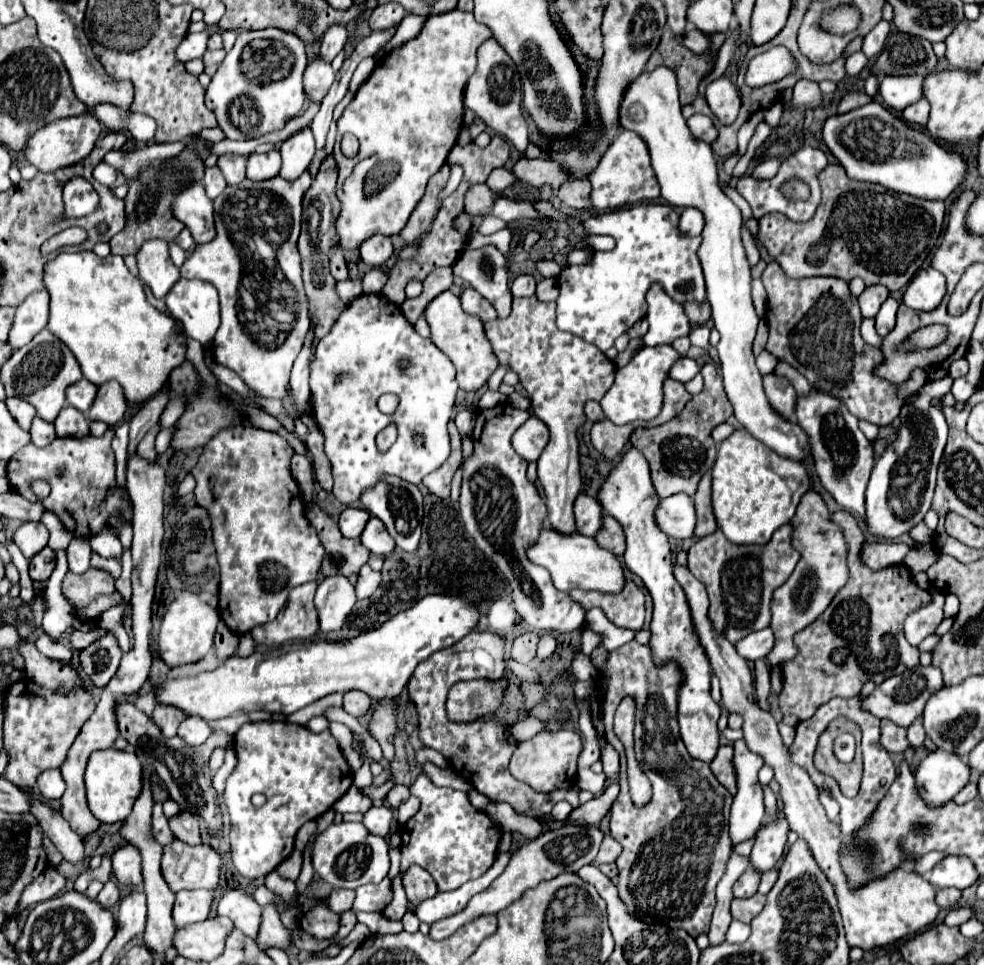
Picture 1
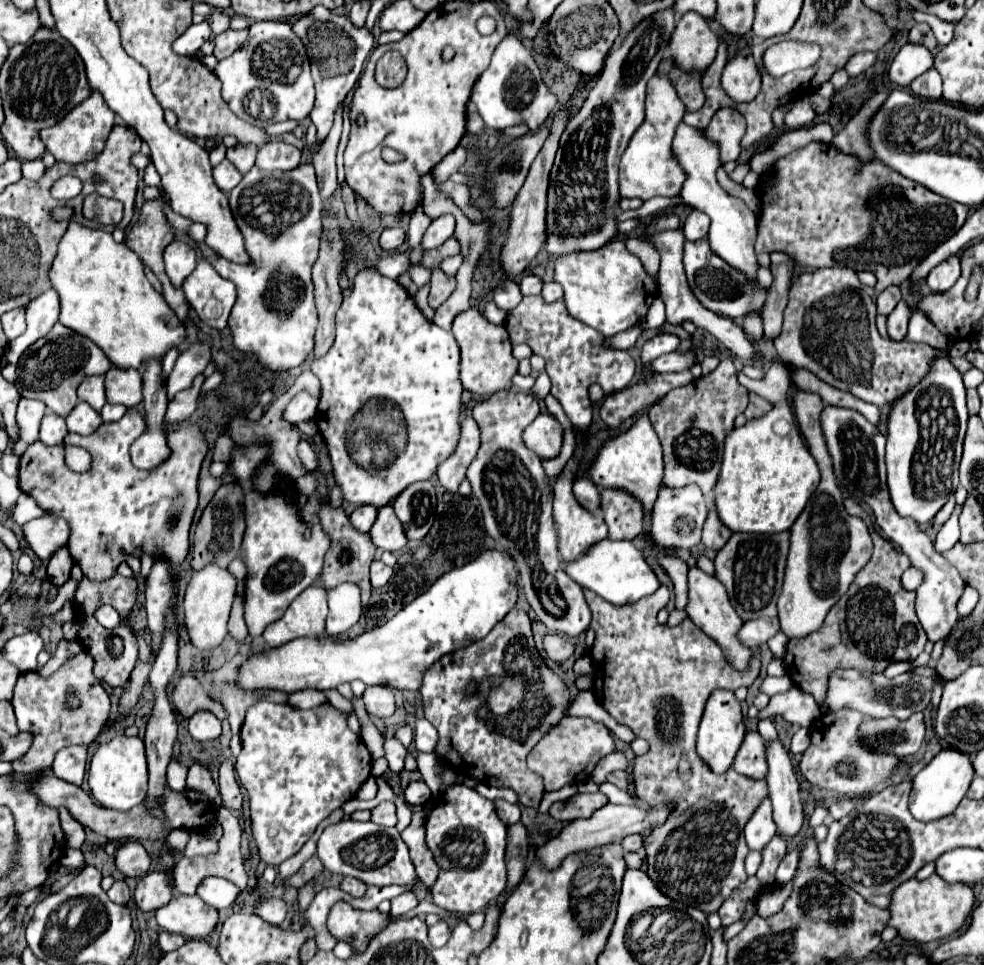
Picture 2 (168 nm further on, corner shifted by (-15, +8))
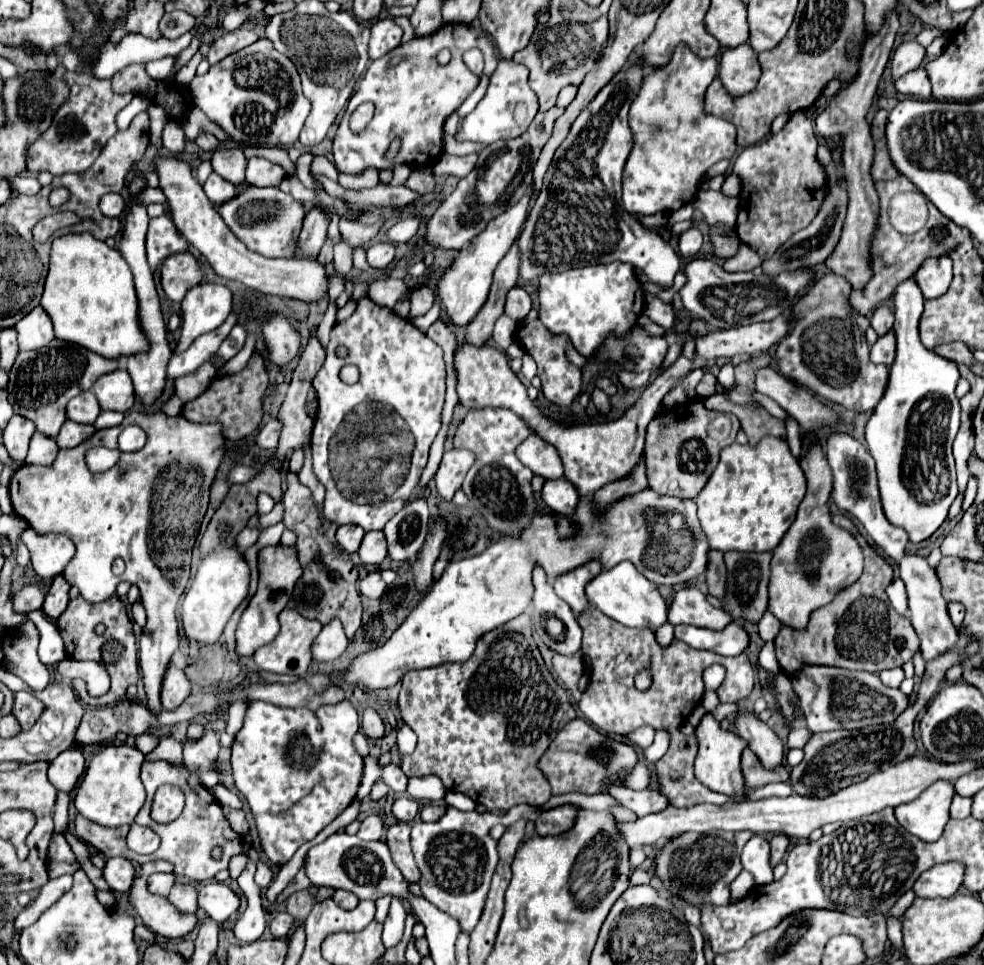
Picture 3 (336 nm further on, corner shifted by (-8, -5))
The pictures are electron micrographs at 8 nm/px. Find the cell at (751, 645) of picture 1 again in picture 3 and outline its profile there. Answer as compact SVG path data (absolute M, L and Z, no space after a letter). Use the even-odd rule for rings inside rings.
M729 622L719 632L695 628L695 626L675 626L675 638L687 642L693 648L711 650L721 656L741 654L749 646L749 632L737 622Z

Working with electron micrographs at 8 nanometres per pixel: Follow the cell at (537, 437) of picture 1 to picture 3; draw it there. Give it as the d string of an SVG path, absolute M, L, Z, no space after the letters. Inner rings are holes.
M531 434L527 440L523 440L515 452L517 458L533 470L533 474L543 476L545 480L557 480L563 476L563 464L557 450L537 434Z

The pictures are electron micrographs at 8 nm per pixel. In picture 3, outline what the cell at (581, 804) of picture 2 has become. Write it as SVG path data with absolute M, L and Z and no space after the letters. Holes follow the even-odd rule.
M565 804L553 810L545 810L537 820L535 820L535 832L539 836L557 836L563 834L565 830L573 828L573 822L577 820L577 814L581 812L579 806Z

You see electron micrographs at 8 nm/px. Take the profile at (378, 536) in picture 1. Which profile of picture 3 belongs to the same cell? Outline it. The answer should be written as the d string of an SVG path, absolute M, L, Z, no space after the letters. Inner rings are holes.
M381 530L377 532L367 532L361 548L359 548L359 560L363 564L381 564L387 558L387 542L385 542L385 534Z

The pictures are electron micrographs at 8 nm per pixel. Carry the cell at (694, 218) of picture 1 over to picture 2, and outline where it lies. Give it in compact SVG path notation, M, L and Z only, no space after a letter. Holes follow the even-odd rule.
M692 209L692 213L686 217L684 221L684 237L688 241L698 241L698 239L704 239L708 235L708 227L710 227L710 221L708 221L708 215Z

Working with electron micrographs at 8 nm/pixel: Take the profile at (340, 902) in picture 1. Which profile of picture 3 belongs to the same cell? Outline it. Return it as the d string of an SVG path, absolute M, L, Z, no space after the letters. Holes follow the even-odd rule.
M335 890L335 894L333 894L333 902L339 904L341 908L345 908L345 910L353 910L353 908L357 906L359 898L357 898L355 894L347 892L347 890Z

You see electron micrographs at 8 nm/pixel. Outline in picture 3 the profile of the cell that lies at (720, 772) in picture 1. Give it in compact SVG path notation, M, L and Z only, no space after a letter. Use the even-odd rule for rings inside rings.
M745 748L743 756L741 756L741 772L743 772L747 788L759 788L759 786L765 786L769 782L783 782L789 778L787 770L767 772L749 748Z

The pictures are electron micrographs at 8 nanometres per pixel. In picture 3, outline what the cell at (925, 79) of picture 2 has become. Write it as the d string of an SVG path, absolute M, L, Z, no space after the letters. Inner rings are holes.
M925 68L913 70L913 74L905 74L895 82L895 88L899 94L907 98L917 98L917 100L929 100L931 98L931 82L927 78Z

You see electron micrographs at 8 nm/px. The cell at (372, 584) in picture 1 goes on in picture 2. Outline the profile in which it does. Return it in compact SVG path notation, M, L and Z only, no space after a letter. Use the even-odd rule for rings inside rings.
M374 561L370 567L370 581L372 587L384 587L392 577L392 567L384 565L382 561Z

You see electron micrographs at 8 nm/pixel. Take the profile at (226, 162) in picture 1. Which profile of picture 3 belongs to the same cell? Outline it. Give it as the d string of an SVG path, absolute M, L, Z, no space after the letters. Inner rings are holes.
M231 146L231 148L219 148L219 150L215 150L215 154L211 156L211 164L213 164L213 170L219 176L223 176L227 182L231 182L235 186L245 182L247 158L245 158L241 148Z

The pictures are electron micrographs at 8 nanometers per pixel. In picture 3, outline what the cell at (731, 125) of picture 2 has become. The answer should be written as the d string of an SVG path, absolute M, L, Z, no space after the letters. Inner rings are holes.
M685 44L677 46L677 50L673 52L673 58L665 66L659 66L657 70L651 70L645 76L641 92L635 98L635 102L631 104L631 110L629 110L629 126L631 126L631 132L633 132L633 150L627 158L625 170L623 170L623 206L625 206L627 212L631 212L631 214L653 214L653 212L675 212L675 210L679 210L681 206L689 204L695 198L695 194L697 194L697 190L699 190L699 186L701 186L701 182L703 182L703 178L705 178L705 174L711 166L715 166L721 160L731 160L733 158L733 154L737 150L737 146L735 146L735 126L731 122L723 120L723 118L707 116L703 112L705 90L707 90L707 86L711 84L711 80L715 76L717 76L717 60L715 58L695 58L695 54L689 52L689 46L685 46Z

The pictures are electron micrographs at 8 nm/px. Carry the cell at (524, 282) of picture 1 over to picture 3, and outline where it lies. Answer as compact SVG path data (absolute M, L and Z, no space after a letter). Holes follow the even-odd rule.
M511 288L507 294L507 304L505 304L505 314L511 316L513 320L523 320L531 310L531 298L523 288Z

